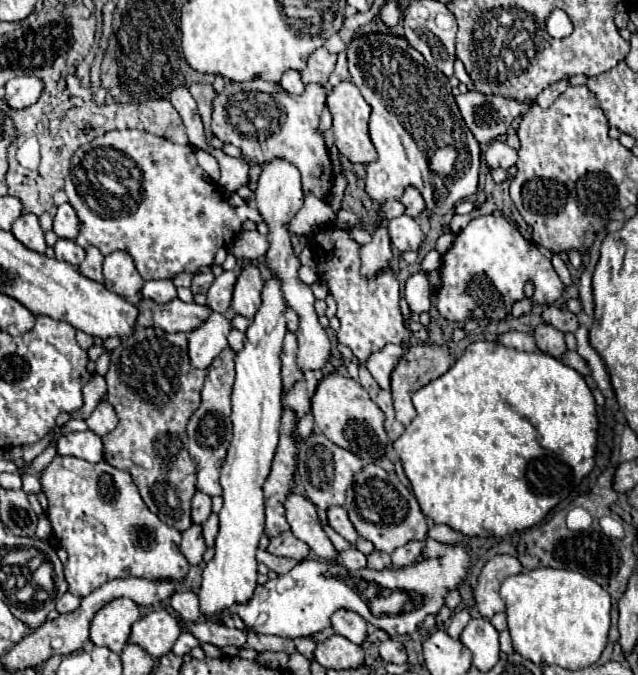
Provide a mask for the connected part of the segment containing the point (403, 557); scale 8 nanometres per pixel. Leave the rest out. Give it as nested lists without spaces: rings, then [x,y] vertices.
[[[410,541],[402,547],[398,547],[392,553],[392,565],[394,567],[404,567],[404,565],[410,565],[410,563],[418,561],[422,549],[424,549],[424,541]]]

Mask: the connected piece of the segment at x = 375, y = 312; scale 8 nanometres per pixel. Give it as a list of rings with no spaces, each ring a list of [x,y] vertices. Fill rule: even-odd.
[[[340,227],[316,233],[314,249],[318,255],[318,275],[328,285],[328,291],[338,305],[336,311],[336,317],[340,319],[338,341],[348,345],[360,361],[366,361],[370,353],[382,349],[386,343],[396,343],[396,345],[408,343],[410,331],[406,331],[398,307],[400,281],[396,271],[392,267],[386,267],[380,273],[376,273],[374,279],[364,277],[360,273],[362,267],[360,245],[352,239],[348,231]],[[326,237],[330,237],[330,241]]]

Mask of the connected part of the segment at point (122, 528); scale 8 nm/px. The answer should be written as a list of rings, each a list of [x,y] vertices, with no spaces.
[[[54,457],[52,463],[40,473],[40,483],[42,483],[42,489],[48,497],[48,513],[46,517],[50,519],[50,525],[52,525],[52,531],[54,535],[58,537],[62,549],[68,553],[68,561],[64,565],[64,573],[66,573],[66,583],[70,585],[70,593],[76,595],[76,597],[86,597],[88,593],[92,593],[94,589],[98,589],[100,585],[104,585],[106,581],[112,581],[112,579],[128,579],[128,577],[142,577],[142,579],[152,579],[152,581],[182,581],[188,573],[188,561],[186,557],[182,557],[178,545],[180,545],[180,533],[178,529],[174,527],[168,527],[158,515],[154,515],[146,503],[142,501],[140,493],[138,493],[138,487],[136,483],[132,481],[132,477],[126,473],[126,471],[120,471],[120,469],[114,469],[112,465],[108,465],[106,461],[100,461],[96,465],[88,463],[88,461],[82,461],[82,459],[76,459],[76,457]]]

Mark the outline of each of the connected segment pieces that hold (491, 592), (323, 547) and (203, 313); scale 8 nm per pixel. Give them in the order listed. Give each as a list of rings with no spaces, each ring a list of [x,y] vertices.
[[[496,555],[484,565],[478,577],[478,589],[474,593],[476,611],[482,617],[490,619],[494,613],[504,611],[504,601],[500,597],[500,585],[506,577],[518,575],[518,573],[522,573],[522,565],[512,555]]]
[[[290,493],[284,501],[284,509],[286,509],[286,521],[294,537],[308,543],[308,547],[322,559],[334,559],[338,555],[338,551],[332,547],[330,539],[320,527],[316,507],[314,503],[310,503],[310,499],[306,499],[300,493]]]
[[[140,299],[136,307],[140,311],[138,325],[160,327],[166,333],[190,333],[210,317],[210,309],[206,305],[184,303],[180,299],[174,299],[164,307],[156,305],[154,301]]]

